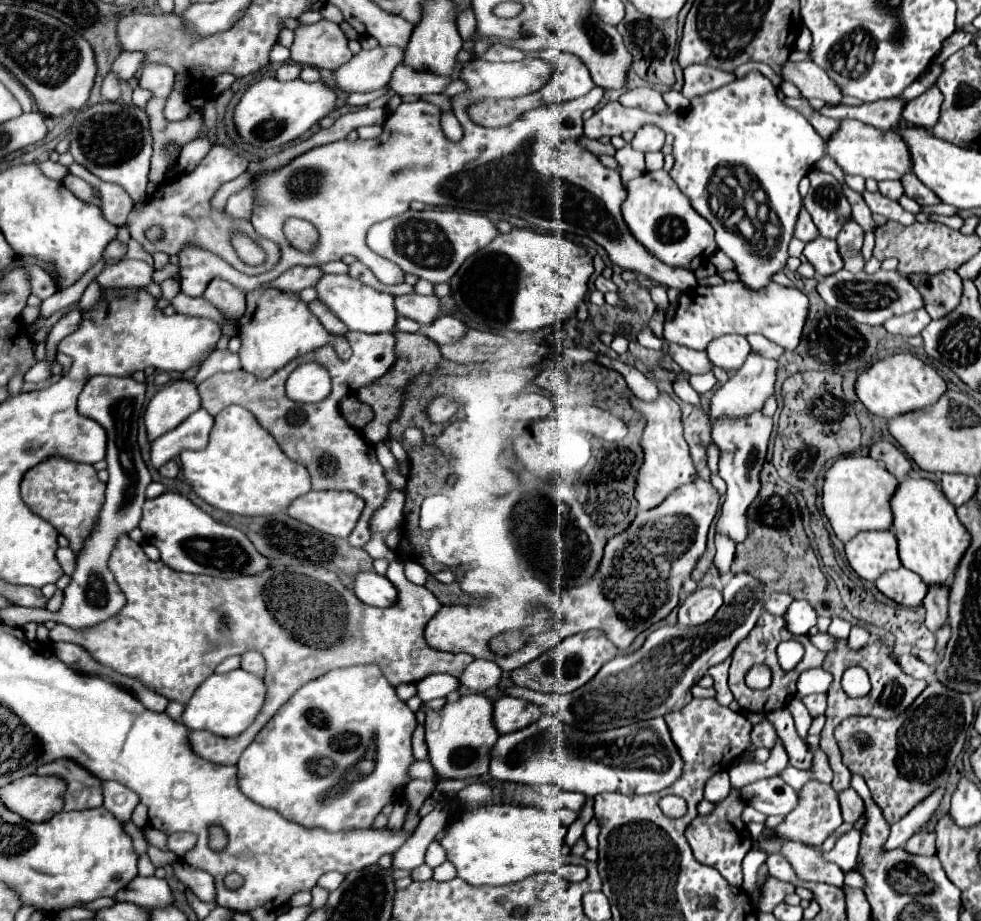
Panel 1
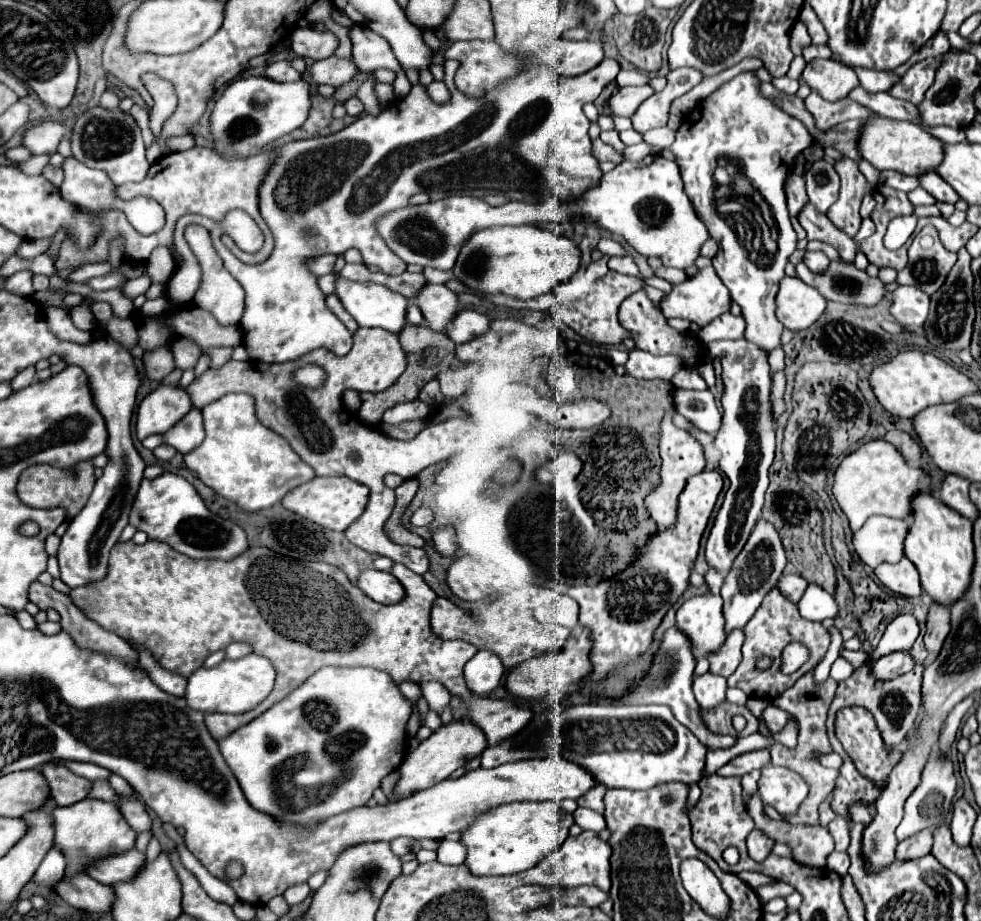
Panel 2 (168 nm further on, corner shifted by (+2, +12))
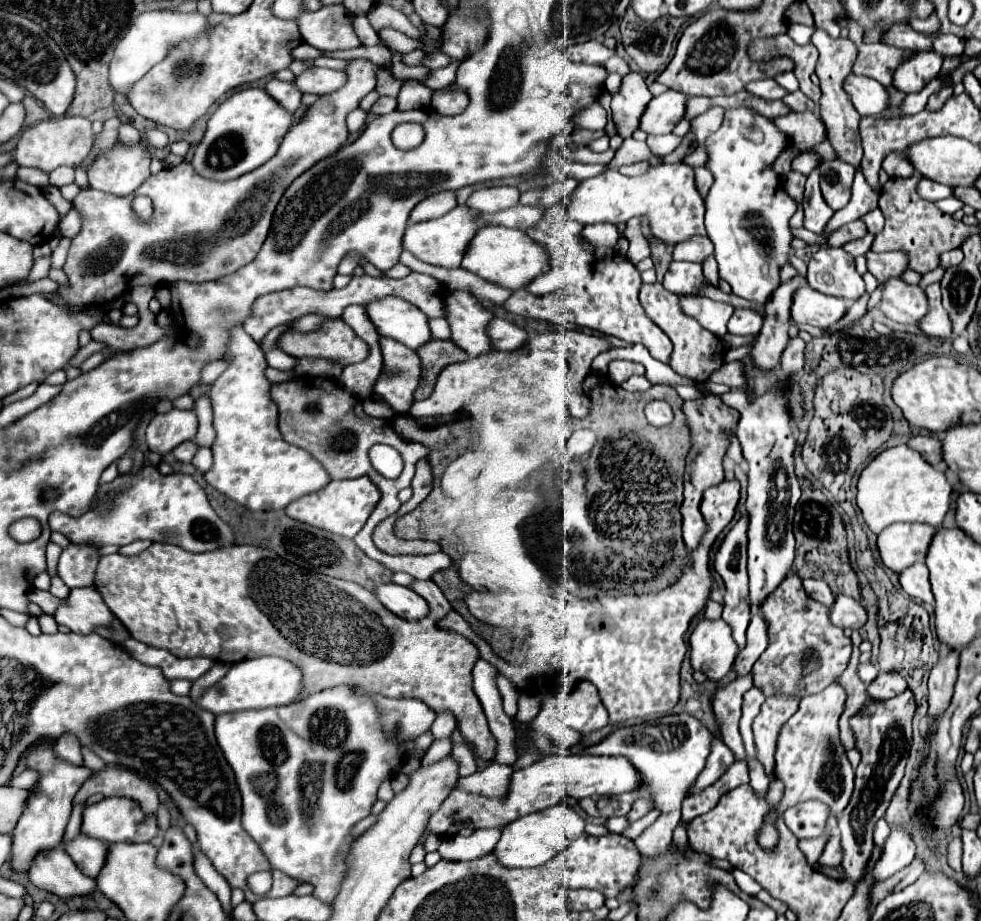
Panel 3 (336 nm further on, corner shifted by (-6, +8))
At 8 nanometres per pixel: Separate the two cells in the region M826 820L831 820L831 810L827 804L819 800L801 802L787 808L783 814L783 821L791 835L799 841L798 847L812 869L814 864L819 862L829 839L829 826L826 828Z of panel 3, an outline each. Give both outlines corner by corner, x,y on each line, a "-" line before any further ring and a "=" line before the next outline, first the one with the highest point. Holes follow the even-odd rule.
807,800
794,807
787,808
783,821
795,839
819,839
829,832
826,820
831,820
831,810
819,800
=
829,832
819,839
805,839
799,841
798,847
803,852
803,856
806,857
808,865
811,866
812,869
814,869
814,864
816,864
816,862
819,862
819,858
821,857
820,855
822,855
824,846
826,842
828,842
828,839

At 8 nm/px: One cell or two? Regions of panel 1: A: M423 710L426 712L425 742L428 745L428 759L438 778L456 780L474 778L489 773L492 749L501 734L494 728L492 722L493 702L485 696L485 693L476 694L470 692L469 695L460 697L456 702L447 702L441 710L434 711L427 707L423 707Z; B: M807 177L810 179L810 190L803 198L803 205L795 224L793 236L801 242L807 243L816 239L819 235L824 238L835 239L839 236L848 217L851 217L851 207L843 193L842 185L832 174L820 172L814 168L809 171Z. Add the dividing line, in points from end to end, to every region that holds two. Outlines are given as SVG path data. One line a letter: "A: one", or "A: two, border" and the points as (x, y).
A: one
B: two, border (803, 204), (811, 219), (819, 234)

